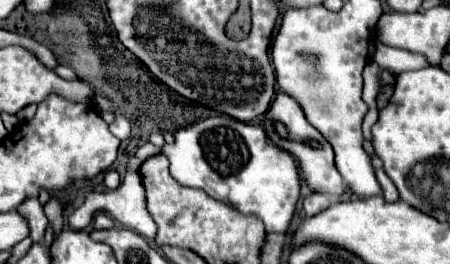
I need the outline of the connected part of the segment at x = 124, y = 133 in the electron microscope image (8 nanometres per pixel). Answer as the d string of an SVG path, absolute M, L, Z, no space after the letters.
M117 114L115 122L113 122L109 128L111 128L111 132L113 132L119 140L131 140L131 122L129 122L125 116Z

